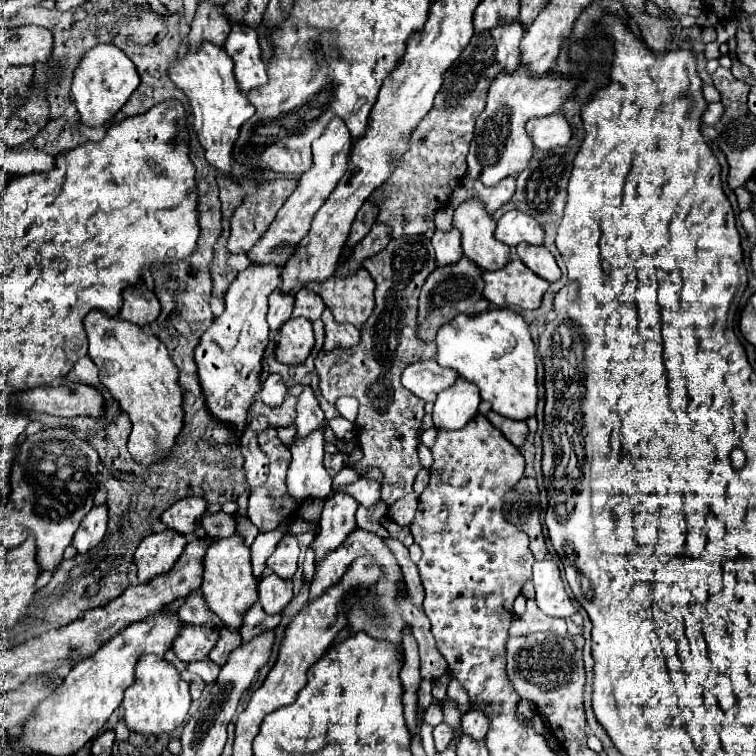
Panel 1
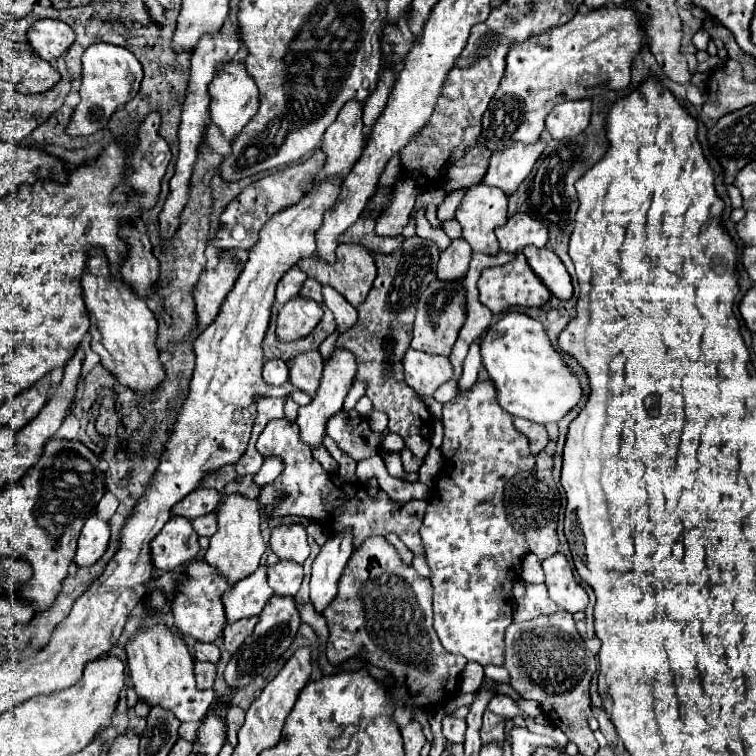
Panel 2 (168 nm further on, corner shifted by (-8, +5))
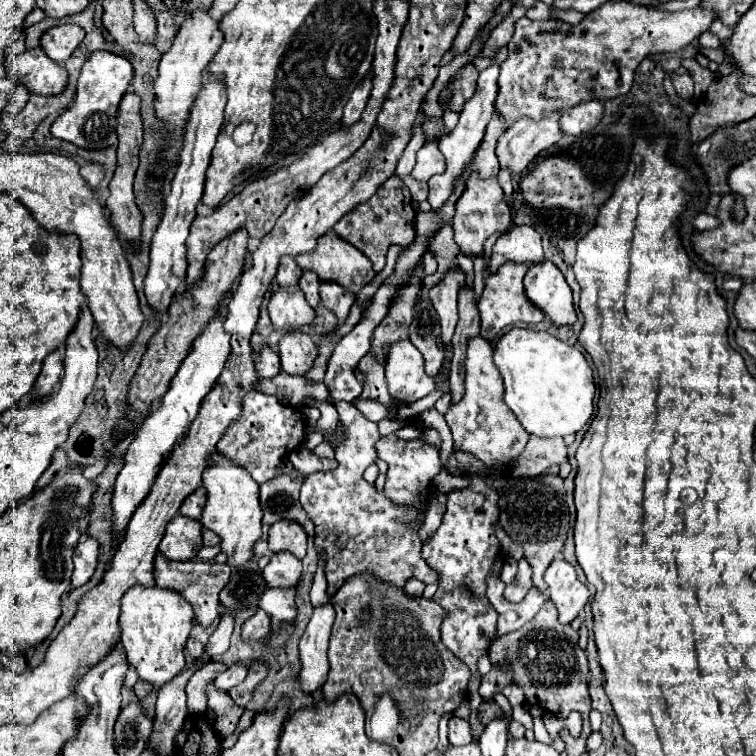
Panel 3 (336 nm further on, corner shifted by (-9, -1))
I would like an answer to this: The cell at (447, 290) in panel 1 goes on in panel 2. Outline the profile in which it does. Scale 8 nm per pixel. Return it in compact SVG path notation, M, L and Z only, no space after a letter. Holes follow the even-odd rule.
M433 280L429 288L421 294L417 302L417 316L415 316L415 326L413 326L413 340L411 348L421 350L427 354L439 354L439 356L449 356L451 346L457 340L457 334L461 326L465 324L465 288L463 282L439 282Z

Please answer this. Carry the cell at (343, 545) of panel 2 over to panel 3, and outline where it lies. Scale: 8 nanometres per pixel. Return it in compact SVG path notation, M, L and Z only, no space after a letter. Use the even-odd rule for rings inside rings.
M332 602L314 608L314 616L310 618L302 638L300 638L300 662L302 662L302 690L314 692L318 686L324 684L328 674L328 640L330 630L336 618L336 610Z

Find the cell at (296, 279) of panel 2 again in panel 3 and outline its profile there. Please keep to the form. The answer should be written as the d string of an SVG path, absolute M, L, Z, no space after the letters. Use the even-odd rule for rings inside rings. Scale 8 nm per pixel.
M284 256L282 264L280 264L280 272L278 272L278 276L276 276L276 284L278 284L280 288L298 286L300 276L302 276L302 268L294 262L294 258L290 258L290 256L286 258L286 256Z

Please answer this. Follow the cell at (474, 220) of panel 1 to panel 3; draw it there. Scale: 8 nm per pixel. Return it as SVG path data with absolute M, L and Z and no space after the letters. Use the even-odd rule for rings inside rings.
M470 174L466 180L466 190L460 196L460 200L456 202L456 214L452 220L454 240L460 246L460 250L468 256L480 254L484 242L496 232L506 232L510 228L510 224L512 224L510 206L504 200L504 192L502 192L500 184L496 182L496 178L482 180L482 178L478 178L478 174Z

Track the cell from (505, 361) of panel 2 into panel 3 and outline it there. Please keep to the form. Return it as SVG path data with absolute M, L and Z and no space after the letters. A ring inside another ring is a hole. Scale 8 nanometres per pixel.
M512 328L494 348L494 364L504 380L504 402L528 434L568 436L576 434L592 416L594 376L584 354L550 336L530 328Z

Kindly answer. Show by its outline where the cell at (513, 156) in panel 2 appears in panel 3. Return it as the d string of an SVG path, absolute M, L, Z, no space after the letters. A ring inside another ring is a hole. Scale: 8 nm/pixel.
M552 112L552 116L544 116L540 122L518 120L512 124L498 140L496 156L500 168L510 170L512 176L522 174L542 150L554 146L562 138L558 118L560 112Z

